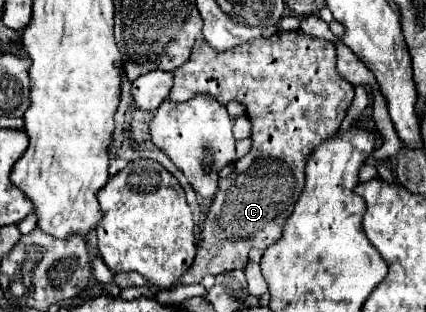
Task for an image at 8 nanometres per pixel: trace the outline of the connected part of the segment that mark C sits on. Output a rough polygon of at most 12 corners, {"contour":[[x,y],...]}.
{"contour":[[197,39],[169,99],[236,99],[253,147],[221,179],[177,283],[281,237],[353,85],[335,45]]}

